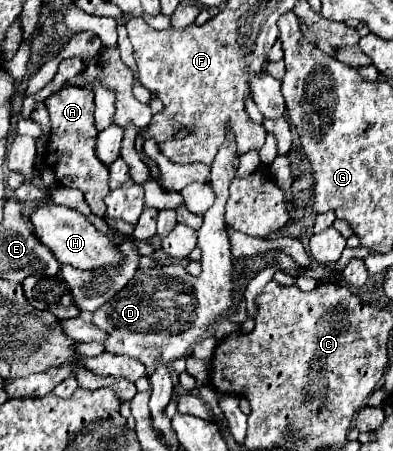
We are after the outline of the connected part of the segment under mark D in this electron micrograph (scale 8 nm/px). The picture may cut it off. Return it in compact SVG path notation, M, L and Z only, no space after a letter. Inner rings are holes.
M230 134L210 166L212 174L208 182L216 194L216 200L204 214L204 224L198 230L198 246L202 248L202 274L190 276L184 266L156 266L138 270L132 282L106 304L102 304L92 316L94 326L108 334L104 350L142 360L146 364L148 376L150 370L156 368L158 358L168 364L182 358L182 354L186 356L190 346L198 344L214 326L214 322L218 322L218 318L226 316L232 310L236 262L230 252L224 206L230 196L230 182L236 178L238 156L240 154L234 150L234 134Z

